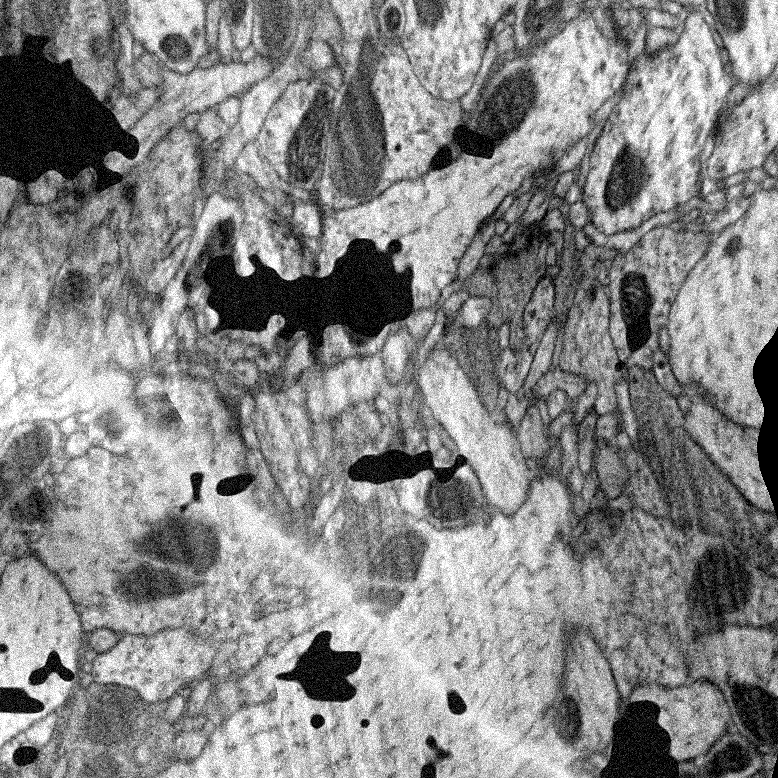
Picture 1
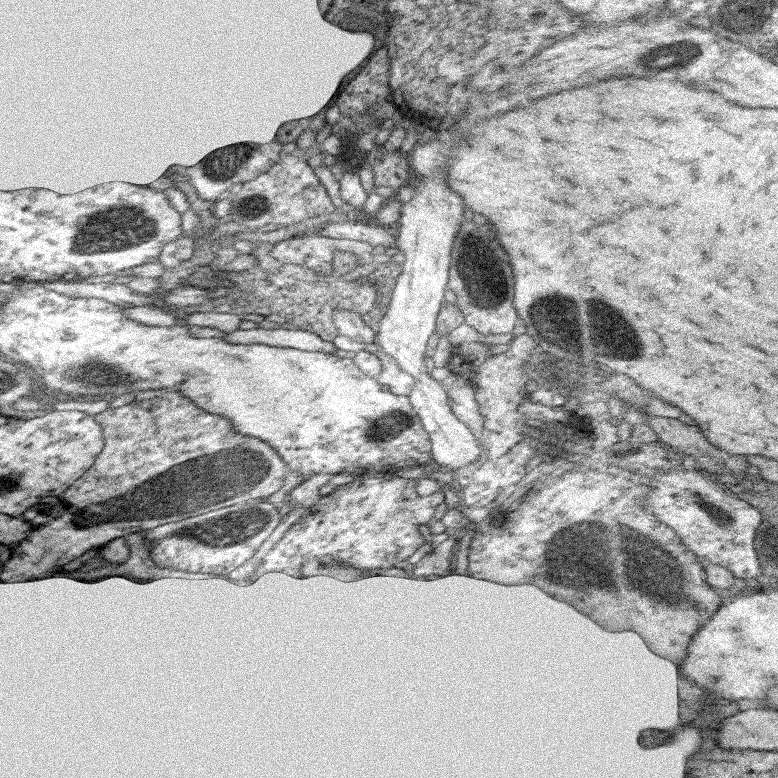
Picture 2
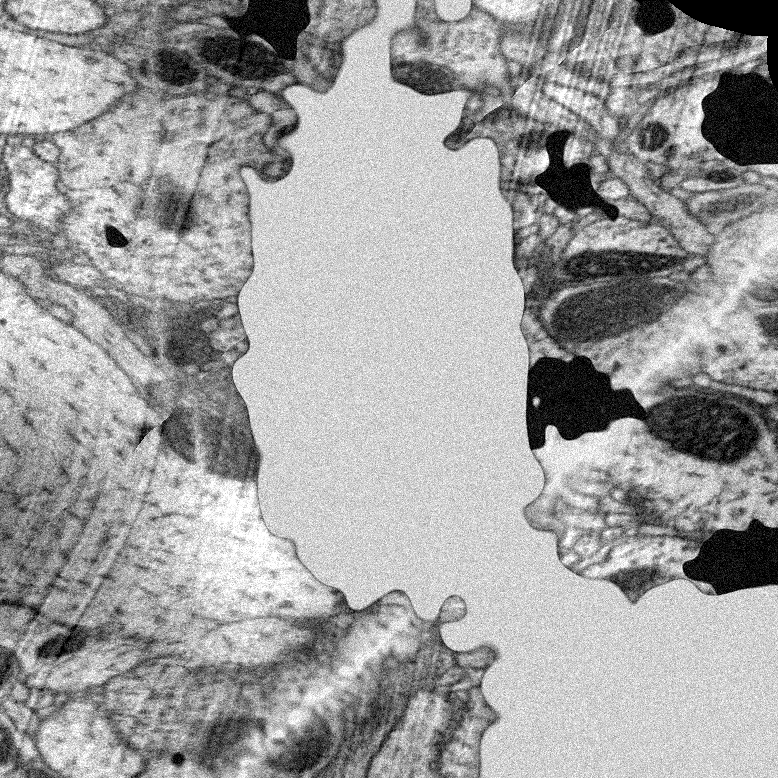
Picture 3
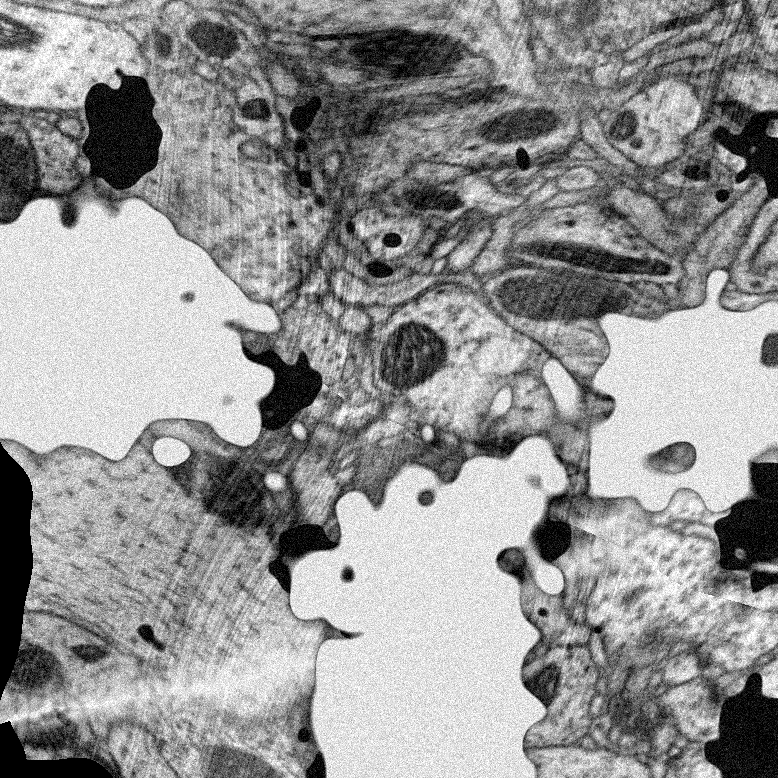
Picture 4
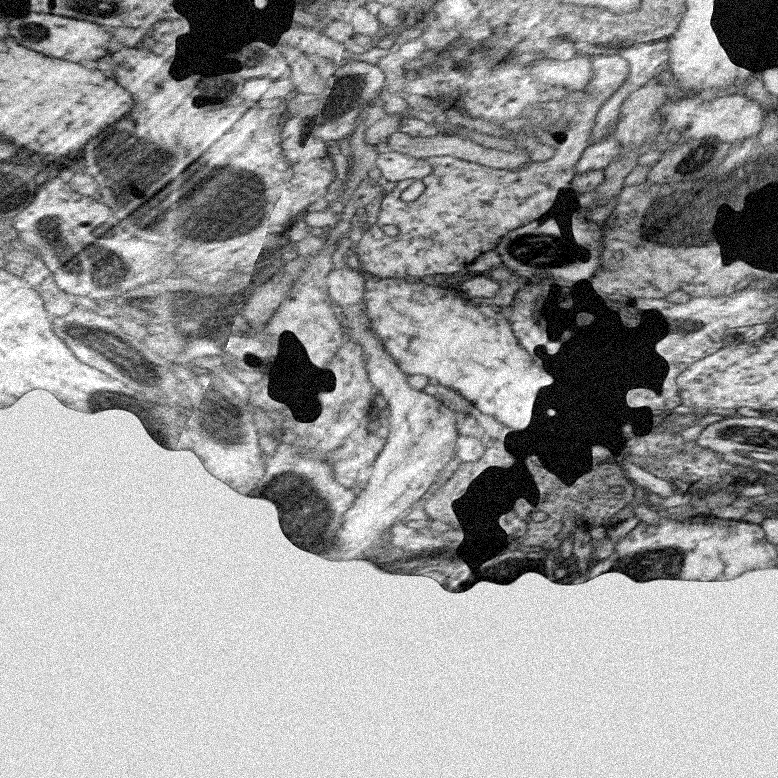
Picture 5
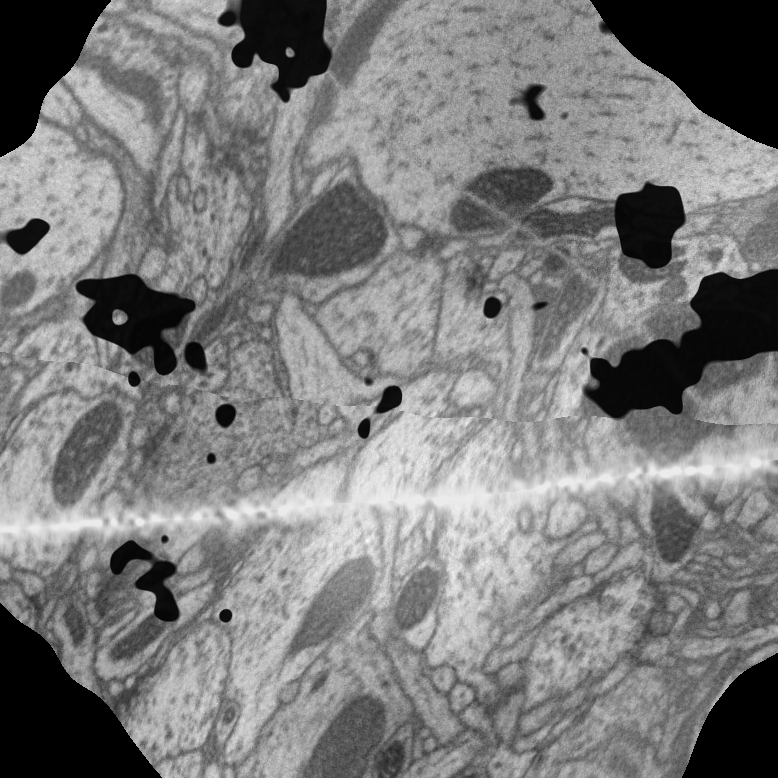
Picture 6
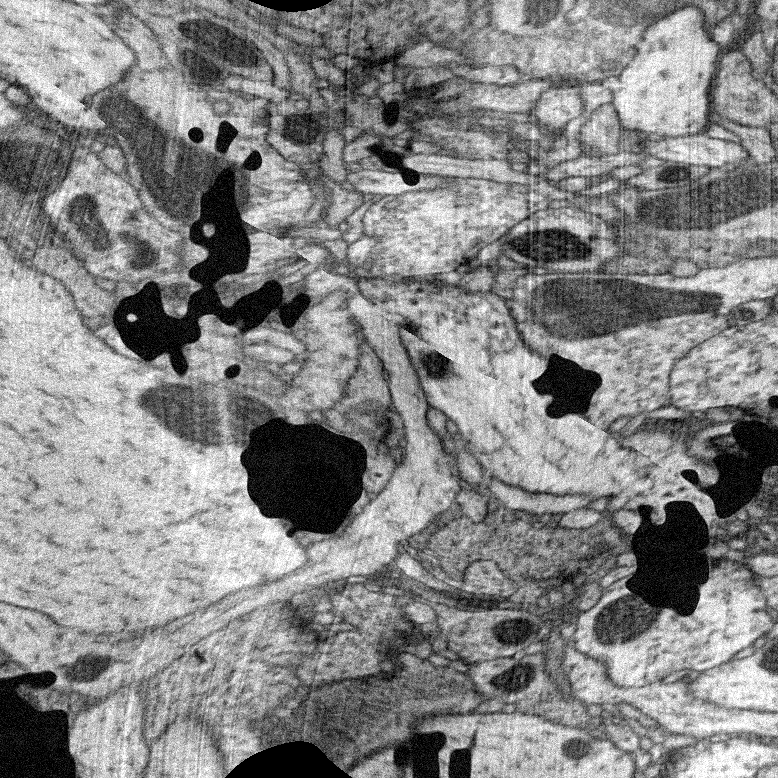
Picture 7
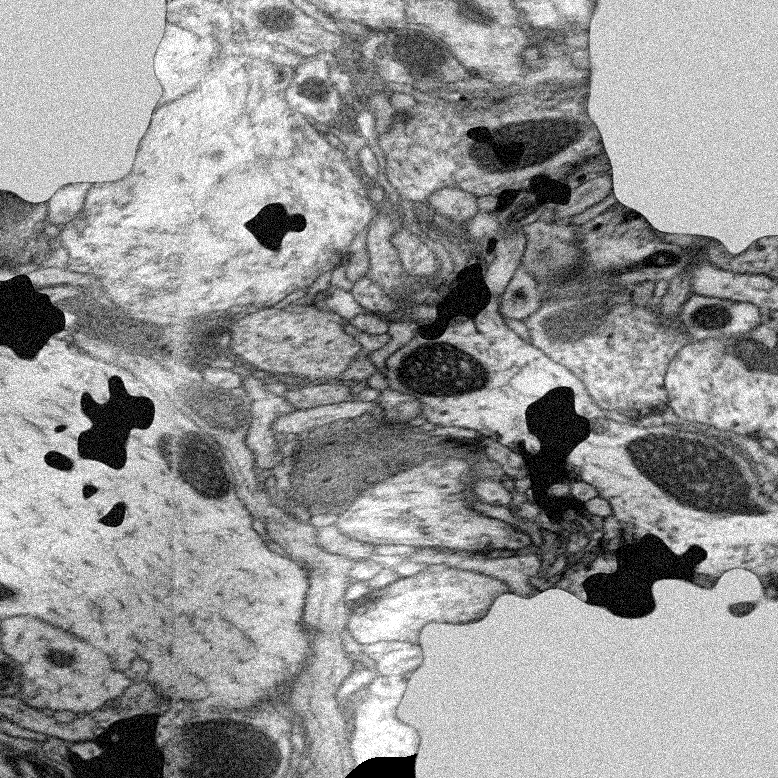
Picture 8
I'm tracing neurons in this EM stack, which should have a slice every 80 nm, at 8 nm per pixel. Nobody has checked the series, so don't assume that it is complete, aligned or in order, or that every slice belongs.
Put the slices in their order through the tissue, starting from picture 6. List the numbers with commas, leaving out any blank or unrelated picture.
6, 5, 7, 2, 1, 3, 4, 8

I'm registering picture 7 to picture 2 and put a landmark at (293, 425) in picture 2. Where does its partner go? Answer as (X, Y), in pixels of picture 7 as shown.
(506, 356)

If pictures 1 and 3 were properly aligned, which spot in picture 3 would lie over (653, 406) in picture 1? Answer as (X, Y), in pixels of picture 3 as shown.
(429, 664)

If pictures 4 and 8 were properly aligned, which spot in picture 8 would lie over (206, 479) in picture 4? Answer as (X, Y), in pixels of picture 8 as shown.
(181, 450)

